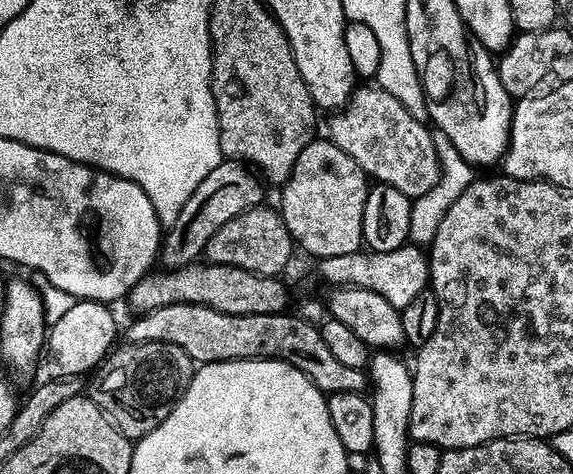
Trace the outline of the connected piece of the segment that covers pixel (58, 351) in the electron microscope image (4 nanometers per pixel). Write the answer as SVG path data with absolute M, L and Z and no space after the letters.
M82 299L76 301L73 308L67 310L56 323L51 324L46 335L46 359L52 362L52 367L56 370L53 372L57 376L87 376L108 358L117 342L116 319L112 316L112 309L94 299Z

